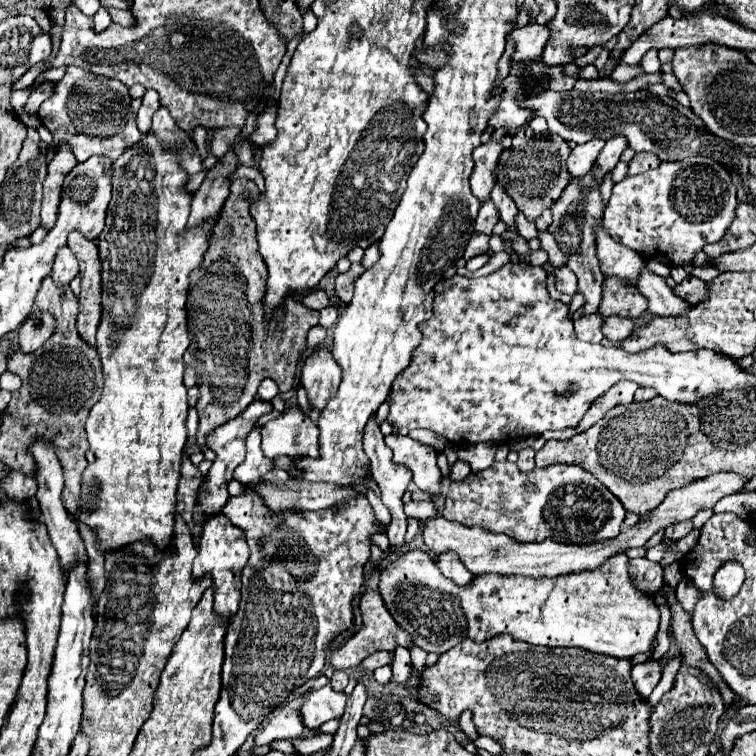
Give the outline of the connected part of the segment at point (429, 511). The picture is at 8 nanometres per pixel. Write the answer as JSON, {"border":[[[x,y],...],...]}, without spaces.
{"border":[[[411,500],[409,504],[405,504],[405,514],[411,518],[417,518],[417,520],[427,520],[427,518],[437,516],[437,506],[431,500],[425,500],[425,502]]]}

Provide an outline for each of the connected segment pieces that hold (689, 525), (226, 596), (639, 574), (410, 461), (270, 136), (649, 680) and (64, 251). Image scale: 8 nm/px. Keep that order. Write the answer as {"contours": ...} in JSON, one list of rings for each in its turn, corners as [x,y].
{"contours":[[[[683,520],[683,522],[679,522],[679,524],[671,524],[671,528],[665,528],[665,534],[667,534],[667,538],[671,538],[671,540],[681,540],[681,538],[685,538],[691,530],[693,530],[693,520]]],[[[223,514],[211,516],[203,522],[203,536],[199,540],[199,550],[193,564],[193,582],[199,582],[205,574],[213,580],[213,608],[217,616],[225,620],[233,620],[237,606],[239,606],[239,584],[241,584],[241,570],[249,560],[249,546],[243,540],[243,532],[233,526]]],[[[647,558],[629,560],[629,576],[637,590],[653,596],[663,586],[663,568],[657,562],[649,562]]],[[[409,436],[385,438],[385,444],[393,450],[395,464],[405,464],[413,472],[413,482],[419,490],[429,496],[441,494],[441,472],[437,468],[437,452],[431,446],[425,446]]],[[[267,106],[267,110],[263,114],[259,114],[259,120],[257,120],[257,132],[253,134],[253,142],[259,144],[259,146],[265,146],[269,142],[275,140],[277,136],[277,130],[275,130],[275,116],[277,116],[277,108],[273,106]]],[[[647,660],[643,664],[635,664],[633,666],[631,676],[633,676],[635,688],[639,690],[641,696],[649,696],[653,692],[653,688],[661,680],[661,670],[663,670],[661,660]]],[[[67,246],[59,248],[59,252],[55,256],[53,272],[51,272],[51,278],[55,280],[55,284],[59,284],[59,286],[69,284],[77,272],[79,272],[79,262],[73,256],[73,252]]]]}

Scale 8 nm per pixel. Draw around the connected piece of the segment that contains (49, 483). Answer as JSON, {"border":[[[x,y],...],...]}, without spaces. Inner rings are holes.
{"border":[[[35,440],[35,444],[31,444],[31,454],[35,456],[35,462],[37,462],[35,478],[39,482],[37,500],[39,500],[39,508],[41,508],[41,522],[45,522],[47,532],[49,532],[49,540],[51,540],[51,544],[55,546],[55,550],[59,554],[61,570],[67,574],[67,572],[71,572],[71,568],[75,564],[79,564],[79,560],[87,560],[87,552],[85,552],[85,544],[83,544],[83,538],[79,534],[79,528],[75,526],[75,522],[71,520],[71,516],[63,508],[63,502],[61,502],[63,472],[61,472],[59,460],[55,458],[55,450],[51,446],[53,444],[49,444],[45,440]]]}

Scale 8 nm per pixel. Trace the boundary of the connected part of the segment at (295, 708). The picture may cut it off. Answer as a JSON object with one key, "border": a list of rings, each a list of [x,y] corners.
{"border":[[[301,698],[289,702],[287,706],[283,706],[267,724],[263,730],[257,732],[255,736],[255,746],[263,746],[263,744],[271,744],[273,740],[279,738],[287,738],[287,740],[295,740],[301,738],[305,726],[301,722],[299,716],[299,706],[301,706]]]}

